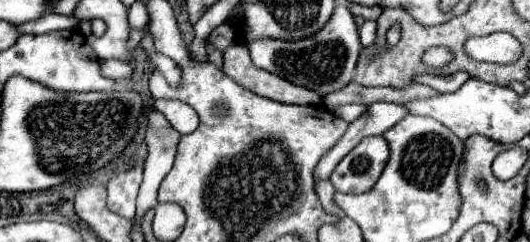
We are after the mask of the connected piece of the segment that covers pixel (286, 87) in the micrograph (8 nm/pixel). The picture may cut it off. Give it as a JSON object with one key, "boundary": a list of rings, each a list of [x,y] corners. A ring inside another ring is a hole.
{"boundary":[[[235,43],[223,51],[223,73],[231,79],[237,79],[239,85],[249,87],[259,97],[267,97],[279,103],[295,103],[295,105],[319,105],[319,93],[311,89],[303,89],[295,83],[287,83],[283,77],[275,73],[267,73],[265,69],[257,69],[247,53],[243,43]]]}

